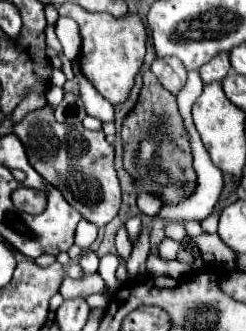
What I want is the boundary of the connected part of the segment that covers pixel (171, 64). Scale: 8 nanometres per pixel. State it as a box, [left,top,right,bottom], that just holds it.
[150,57,186,95]

